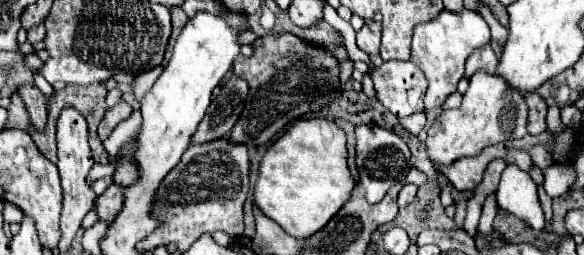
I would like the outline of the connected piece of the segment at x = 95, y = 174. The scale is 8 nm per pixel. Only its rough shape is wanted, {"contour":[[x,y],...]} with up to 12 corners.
{"contour":[[94,164],[86,180],[92,184],[98,178],[112,174],[114,166]]}

